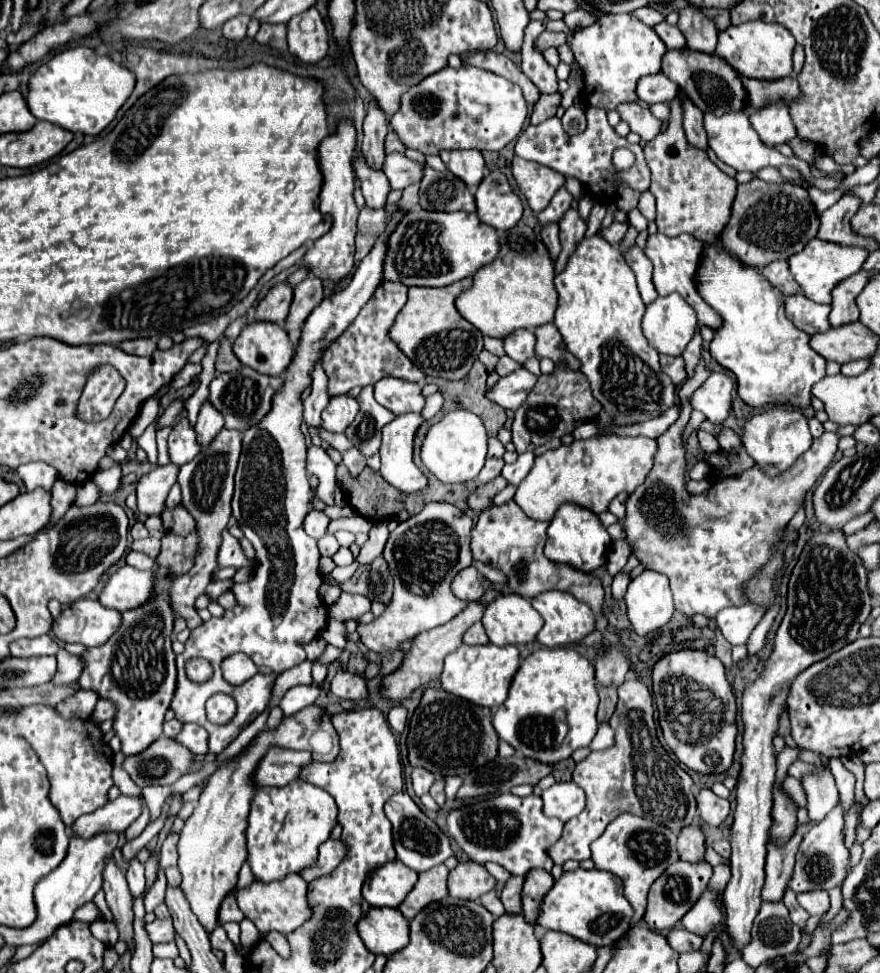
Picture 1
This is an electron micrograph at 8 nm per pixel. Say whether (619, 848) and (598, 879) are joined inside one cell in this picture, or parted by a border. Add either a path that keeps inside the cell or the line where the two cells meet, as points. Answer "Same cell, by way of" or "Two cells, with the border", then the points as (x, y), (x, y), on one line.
Two cells, with the border (594, 867), (599, 870), (612, 872), (622, 880), (625, 896), (634, 908), (634, 916), (630, 927)

